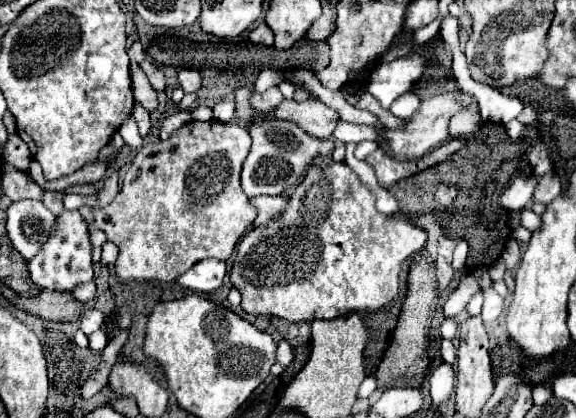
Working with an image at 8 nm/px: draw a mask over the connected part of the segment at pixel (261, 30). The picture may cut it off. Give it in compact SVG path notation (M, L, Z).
M261 23L253 31L249 31L249 39L251 39L251 43L269 47L269 45L273 45L273 31L265 23Z

